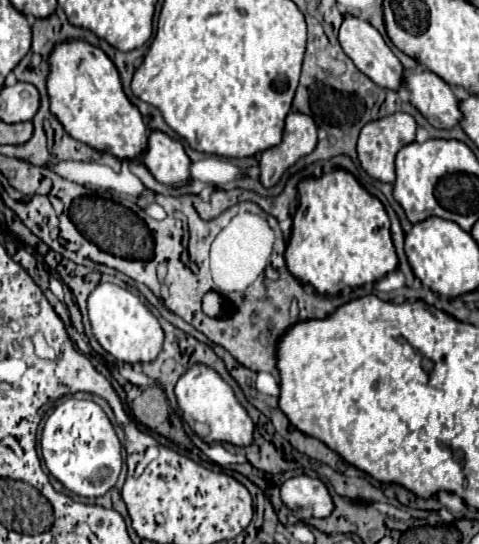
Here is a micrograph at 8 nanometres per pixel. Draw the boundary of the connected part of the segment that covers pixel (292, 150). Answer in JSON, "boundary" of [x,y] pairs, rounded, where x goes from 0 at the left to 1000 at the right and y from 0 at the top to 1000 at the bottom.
{"boundary":[[[608,204],[595,219],[591,259],[578,270],[562,270],[545,281],[545,322],[541,333],[549,344],[570,344],[595,311],[612,303],[624,289],[645,285],[662,267],[662,230],[658,222],[637,211]]]}

